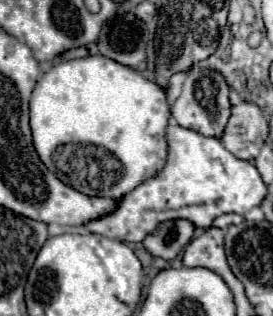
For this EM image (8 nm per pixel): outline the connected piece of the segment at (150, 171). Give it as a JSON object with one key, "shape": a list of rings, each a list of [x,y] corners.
{"shape":[[[100,54],[56,64],[50,72],[46,72],[40,78],[40,82],[36,84],[32,98],[30,98],[30,128],[32,128],[34,148],[40,156],[40,160],[46,164],[46,168],[50,168],[50,172],[54,172],[54,176],[58,176],[58,180],[62,180],[66,186],[72,186],[74,190],[78,190],[86,196],[104,196],[104,198],[120,200],[124,194],[134,190],[142,180],[148,180],[158,170],[162,170],[162,166],[166,164],[166,154],[168,154],[168,144],[164,138],[166,124],[168,124],[168,96],[166,96],[166,92],[162,88],[158,88],[158,84],[154,84],[152,80],[142,78],[136,70],[126,68],[122,64],[114,64],[114,60],[106,60],[106,56],[100,56]]]}

